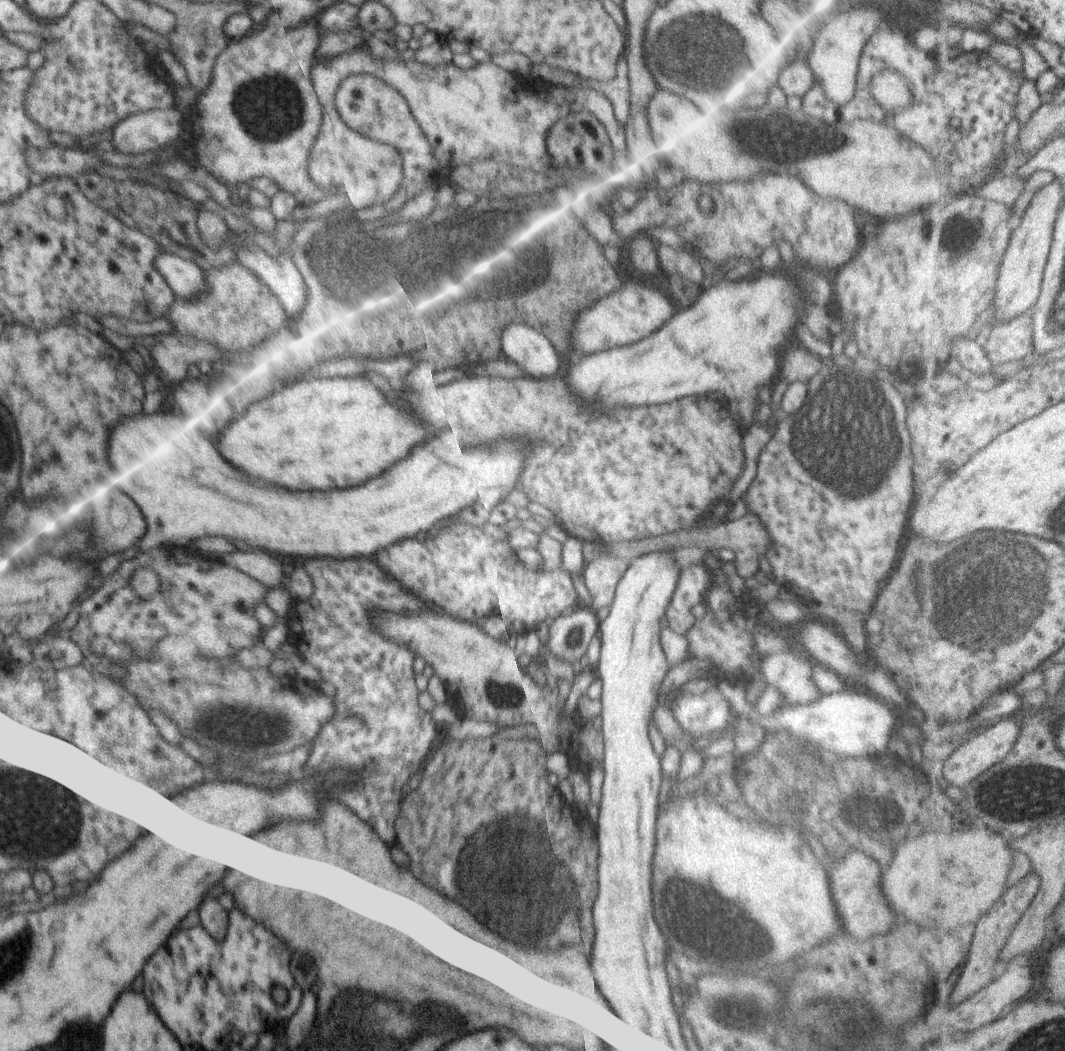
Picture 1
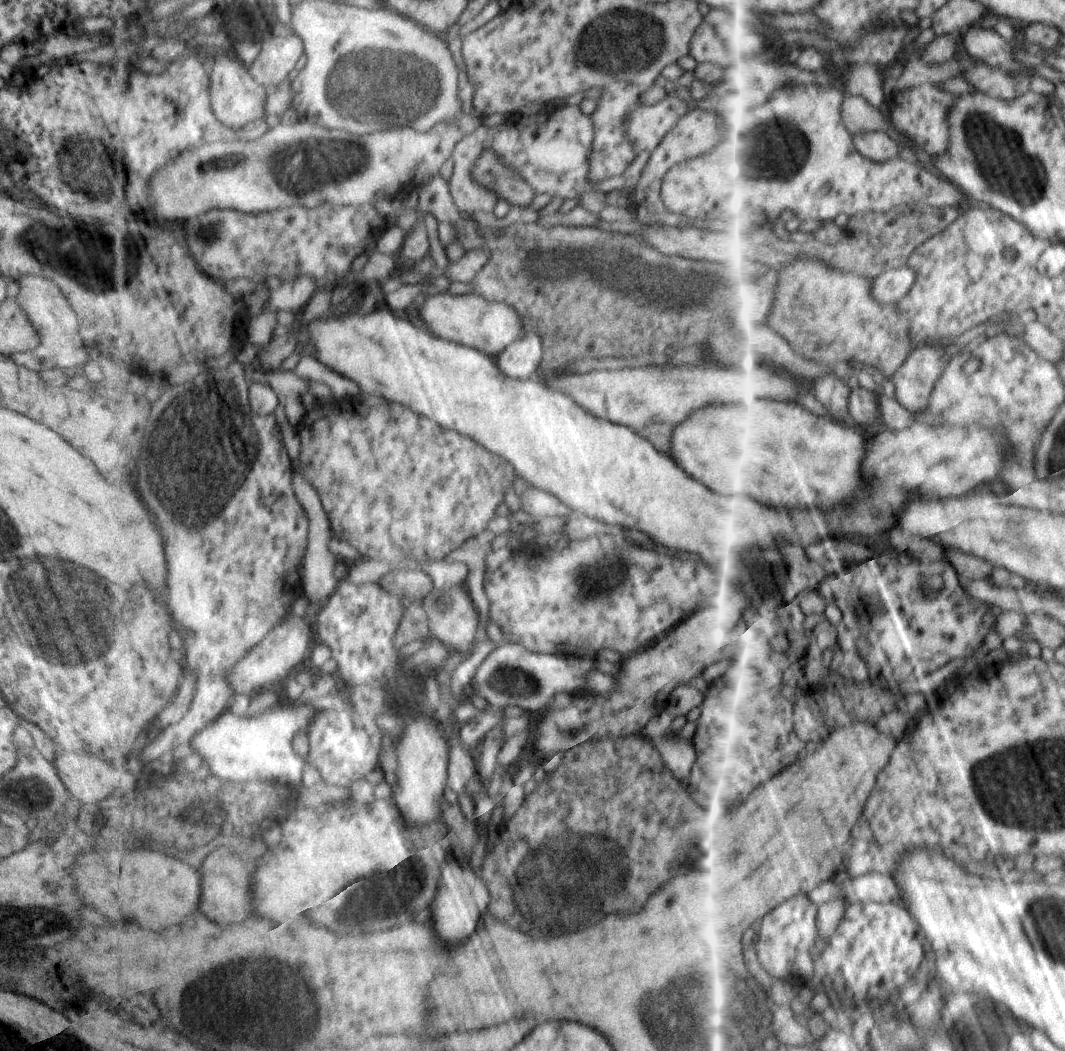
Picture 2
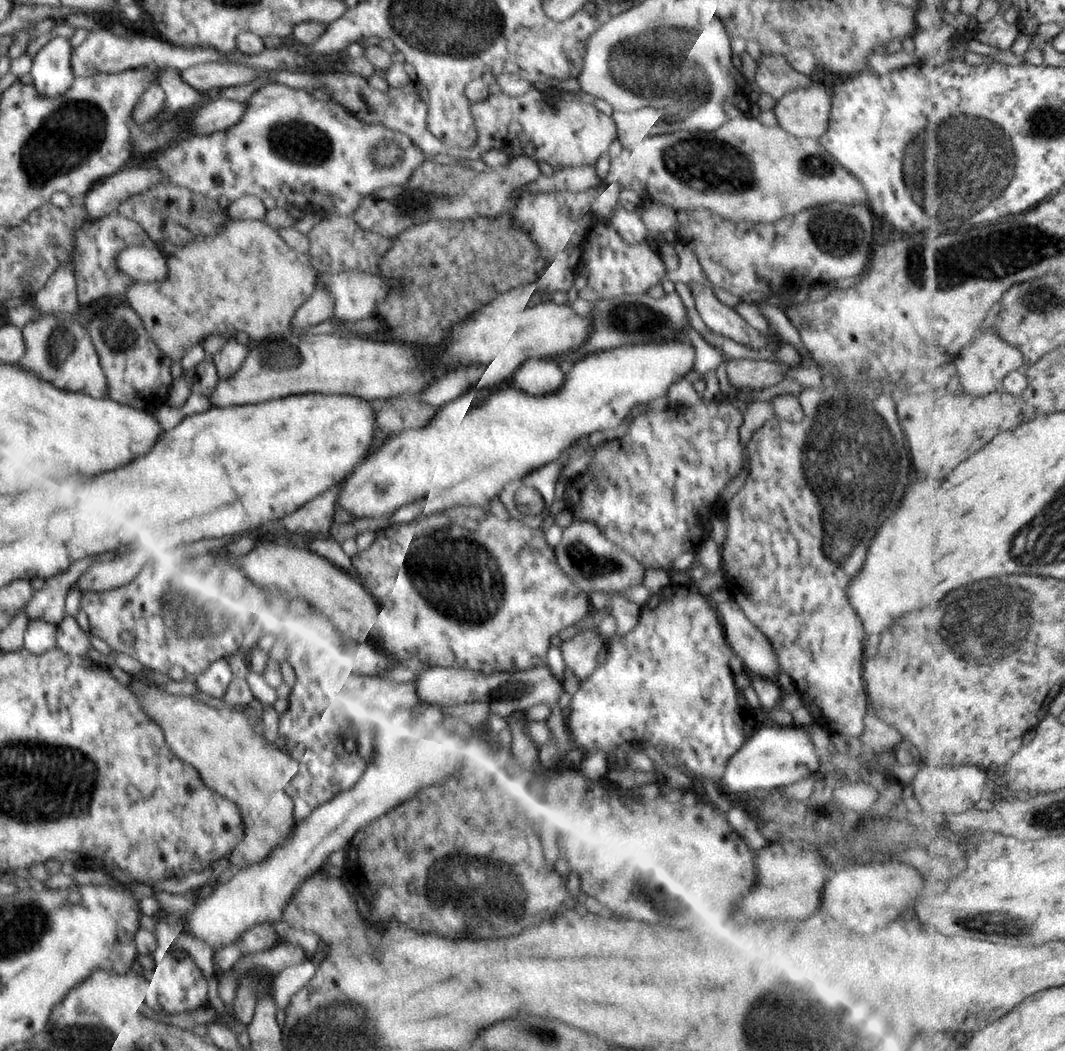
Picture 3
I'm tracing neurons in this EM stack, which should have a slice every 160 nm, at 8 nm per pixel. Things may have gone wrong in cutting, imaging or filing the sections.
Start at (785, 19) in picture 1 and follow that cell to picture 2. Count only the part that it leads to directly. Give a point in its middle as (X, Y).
(280, 56)

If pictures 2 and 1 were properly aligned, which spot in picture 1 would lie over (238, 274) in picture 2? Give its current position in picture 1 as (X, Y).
(819, 265)

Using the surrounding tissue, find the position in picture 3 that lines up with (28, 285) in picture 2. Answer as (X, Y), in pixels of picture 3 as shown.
(1021, 288)

